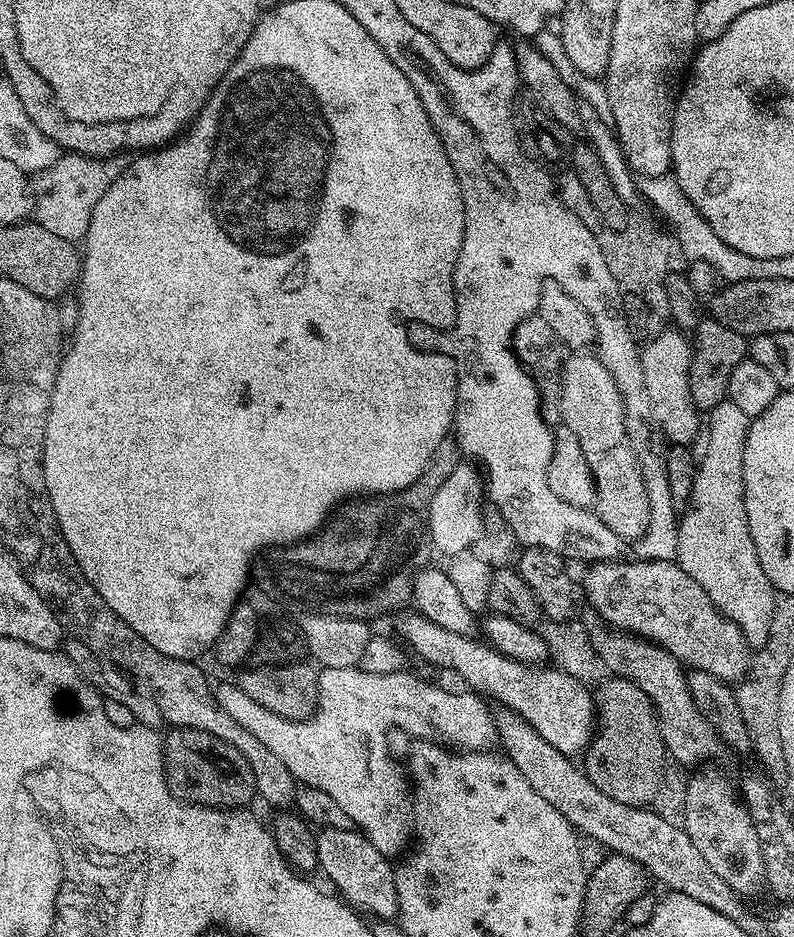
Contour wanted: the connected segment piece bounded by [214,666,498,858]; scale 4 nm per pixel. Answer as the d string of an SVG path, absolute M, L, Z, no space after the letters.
M359 666L325 668L318 676L320 693L316 710L304 720L282 718L274 714L274 710L266 710L266 706L254 702L254 698L242 694L235 682L217 683L214 691L222 710L226 710L242 730L254 734L262 746L267 746L297 782L330 794L383 856L396 858L413 839L416 805L405 769L387 750L387 731L401 727L412 738L430 740L459 752L487 751L498 740L497 721L491 716L489 705L477 693L471 690L447 692L408 671L372 674Z

